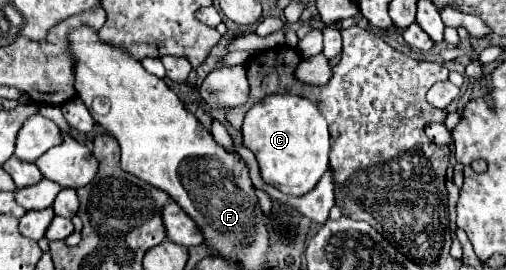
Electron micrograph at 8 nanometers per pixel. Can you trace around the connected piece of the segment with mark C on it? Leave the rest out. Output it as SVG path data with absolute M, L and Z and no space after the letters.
M273 94L257 102L243 122L243 144L255 154L261 176L283 194L303 196L329 168L329 130L319 108L301 96Z

